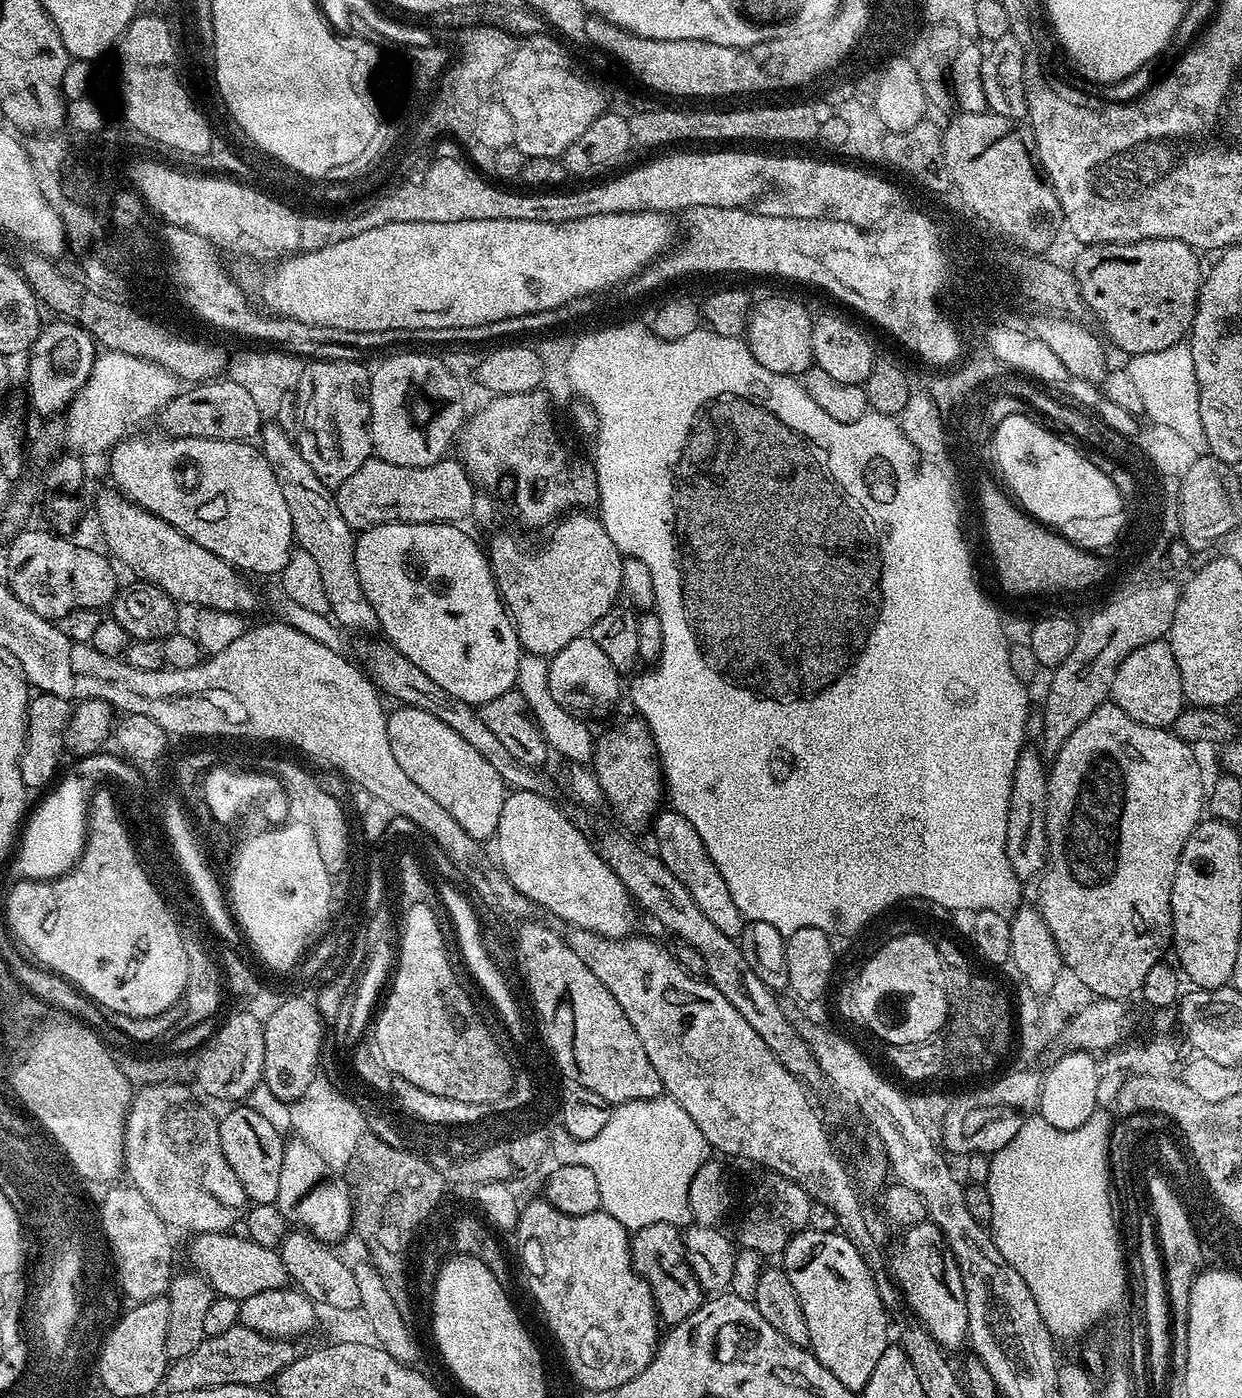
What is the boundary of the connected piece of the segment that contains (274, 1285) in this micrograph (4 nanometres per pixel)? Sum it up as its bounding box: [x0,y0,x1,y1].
[189,1232,289,1301]

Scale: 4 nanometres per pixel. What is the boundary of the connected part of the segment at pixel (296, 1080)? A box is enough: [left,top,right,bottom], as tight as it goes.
[263,998,323,1104]

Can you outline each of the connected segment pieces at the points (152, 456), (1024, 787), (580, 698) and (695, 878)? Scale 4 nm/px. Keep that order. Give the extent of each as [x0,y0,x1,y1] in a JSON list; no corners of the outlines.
[[107,434,294,577],[1006,746,1049,882],[548,636,622,717],[650,810,746,941]]

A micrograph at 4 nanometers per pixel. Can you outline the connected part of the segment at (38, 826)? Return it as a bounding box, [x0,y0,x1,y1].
[15,774,94,880]

